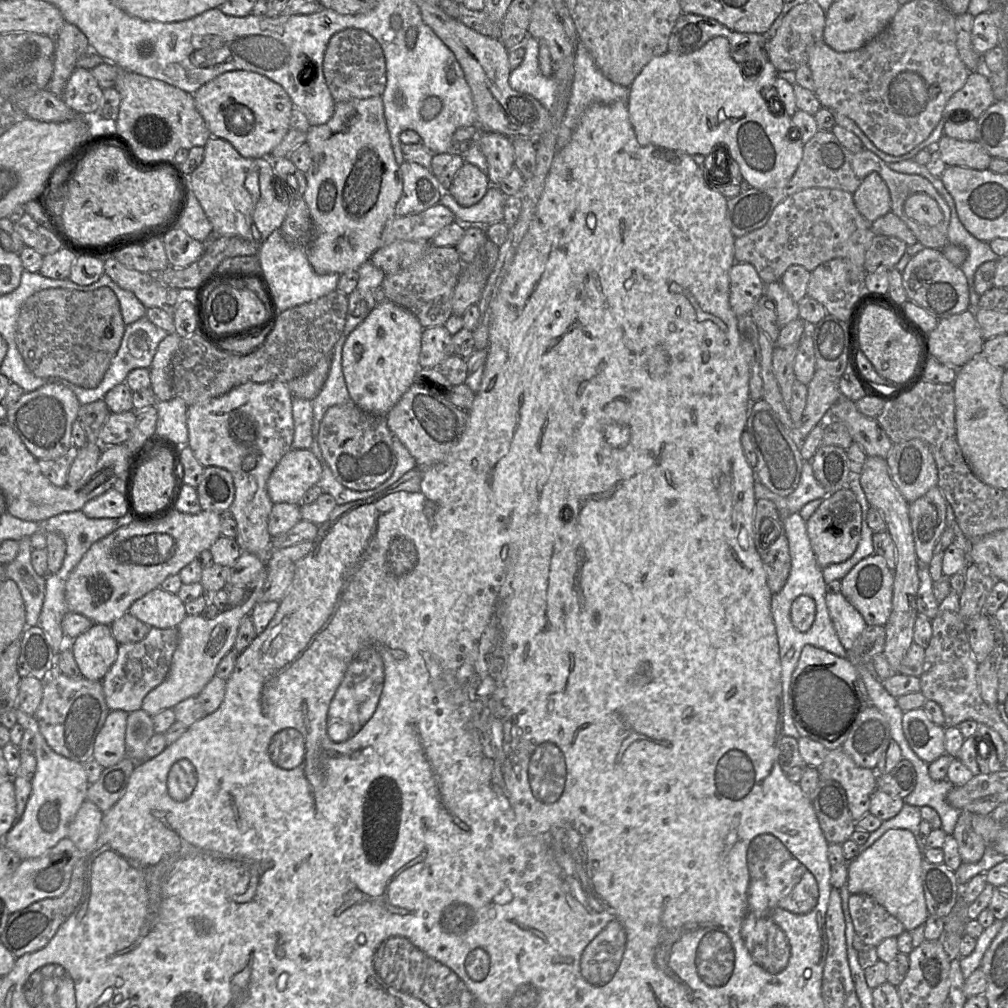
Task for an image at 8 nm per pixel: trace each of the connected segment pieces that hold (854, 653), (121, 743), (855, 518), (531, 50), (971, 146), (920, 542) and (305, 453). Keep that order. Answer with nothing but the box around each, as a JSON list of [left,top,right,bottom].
[[846,625,886,667],[93,710,129,768],[806,486,862,569],[509,34,556,110],[935,134,992,170],[909,486,947,566],[267,449,322,504]]

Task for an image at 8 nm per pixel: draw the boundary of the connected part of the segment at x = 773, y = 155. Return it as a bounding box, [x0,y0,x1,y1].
[628,36,804,189]

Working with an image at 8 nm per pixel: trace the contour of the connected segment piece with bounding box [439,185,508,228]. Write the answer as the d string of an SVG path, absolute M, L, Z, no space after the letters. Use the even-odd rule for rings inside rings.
M491 185L485 196L473 206L459 205L454 197L447 192L442 195L439 204L449 208L455 215L455 222L464 224L466 228L471 225L490 226L497 222L503 222L507 197L498 186Z

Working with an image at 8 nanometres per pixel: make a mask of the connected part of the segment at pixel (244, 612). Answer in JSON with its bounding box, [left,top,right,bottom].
[141,567,267,716]

